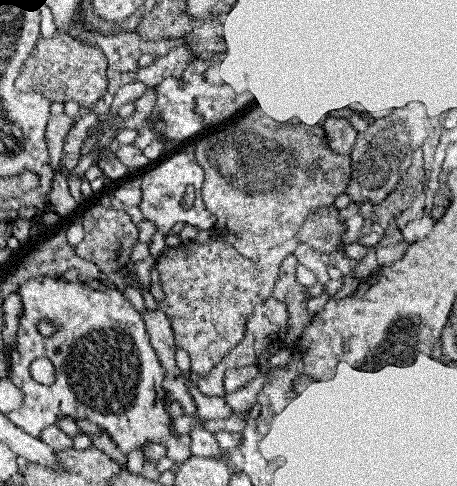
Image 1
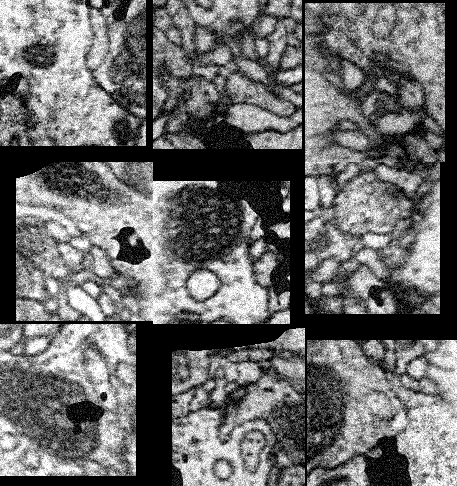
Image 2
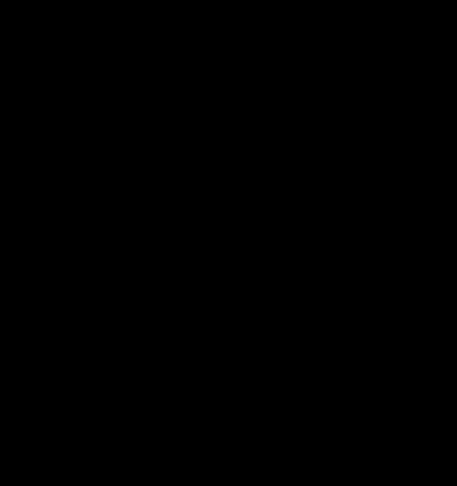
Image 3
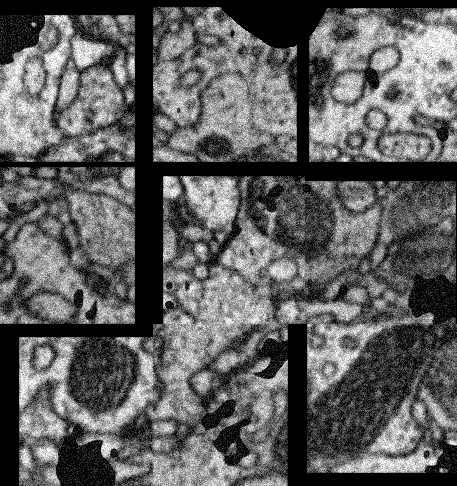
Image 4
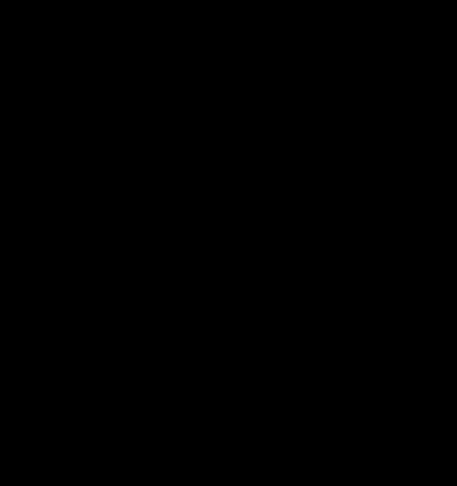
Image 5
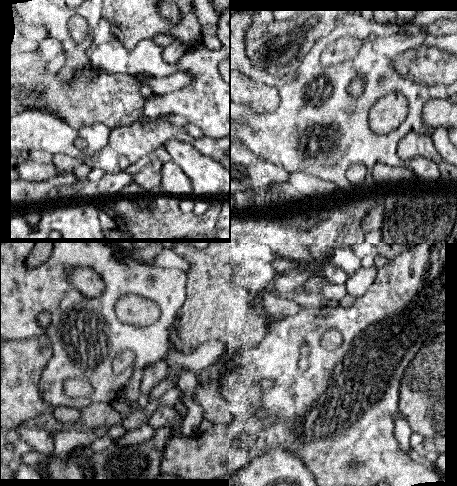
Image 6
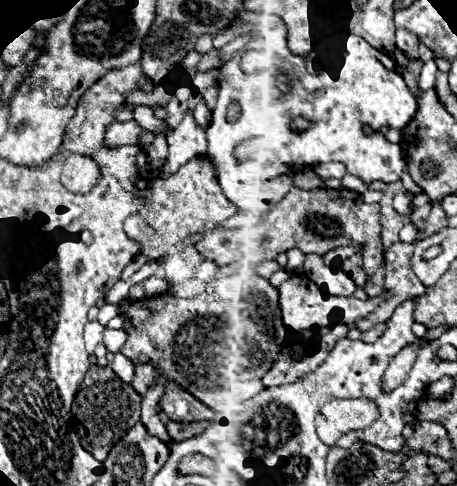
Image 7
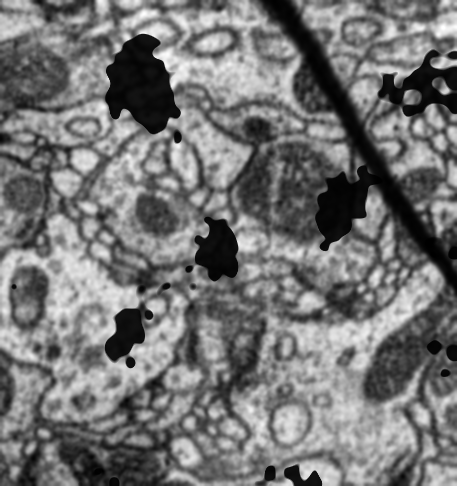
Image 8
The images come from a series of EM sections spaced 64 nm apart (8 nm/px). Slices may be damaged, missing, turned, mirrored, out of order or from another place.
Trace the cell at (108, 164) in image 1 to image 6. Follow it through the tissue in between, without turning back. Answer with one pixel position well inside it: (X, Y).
(150, 177)

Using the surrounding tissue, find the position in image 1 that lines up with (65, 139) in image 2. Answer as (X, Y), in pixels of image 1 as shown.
(199, 106)

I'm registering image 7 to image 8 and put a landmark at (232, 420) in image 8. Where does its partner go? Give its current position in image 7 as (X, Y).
(127, 138)

